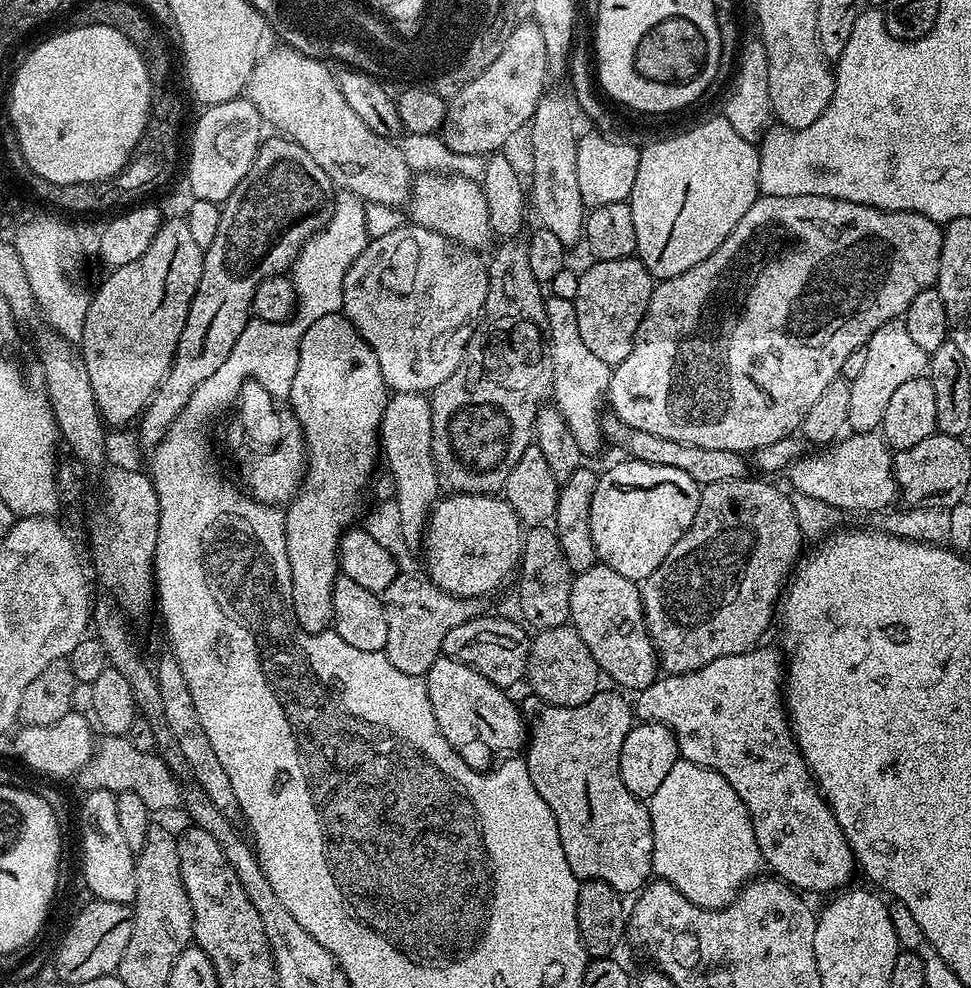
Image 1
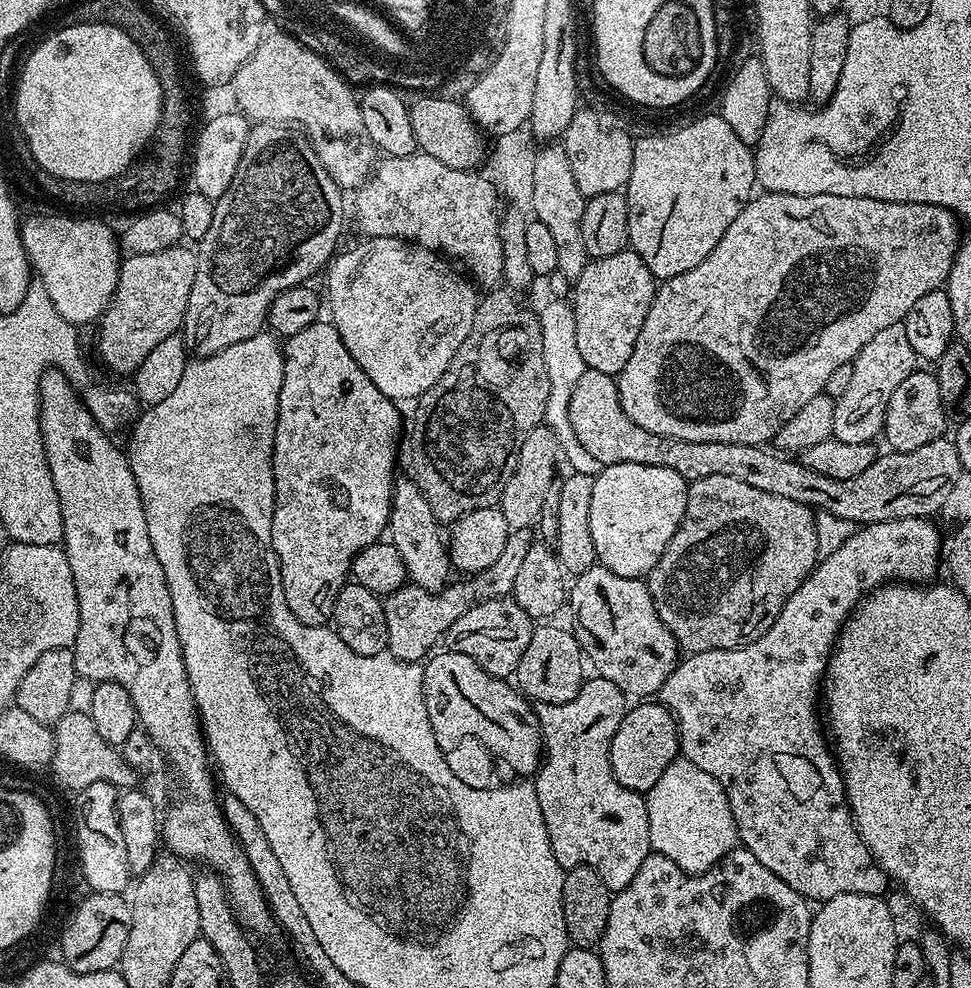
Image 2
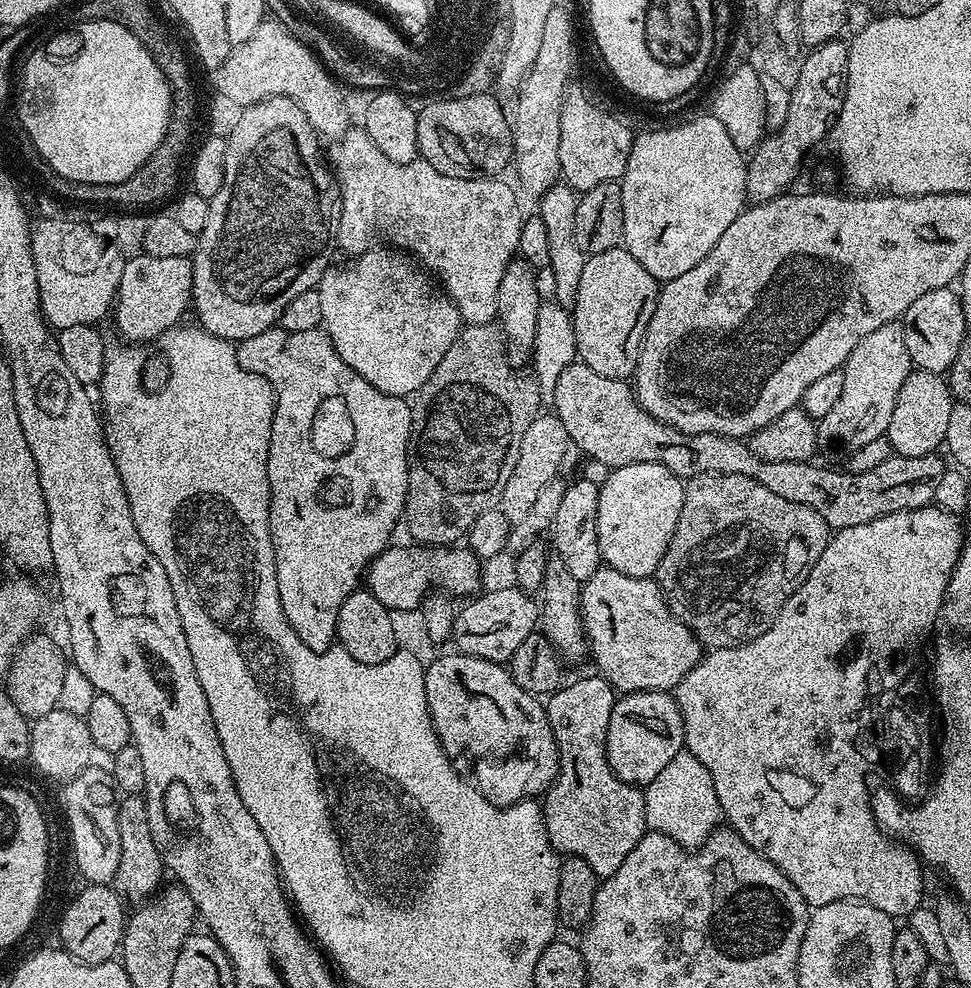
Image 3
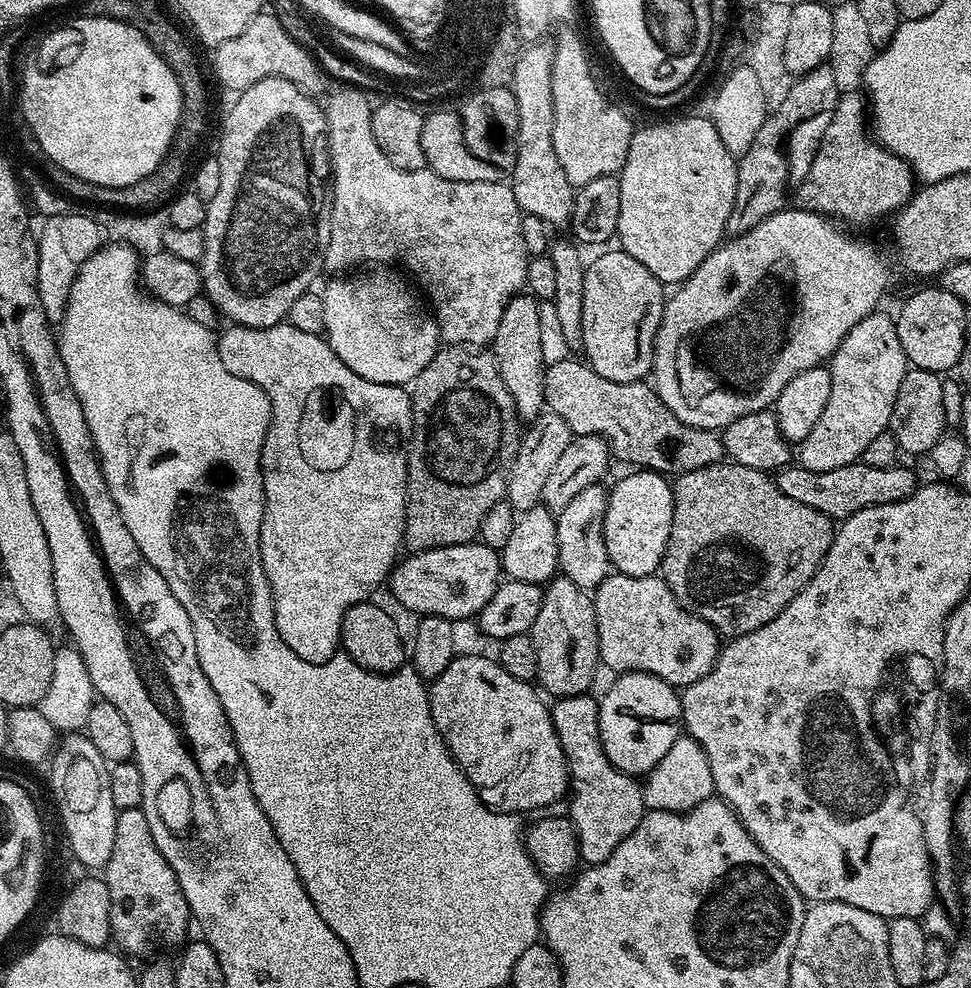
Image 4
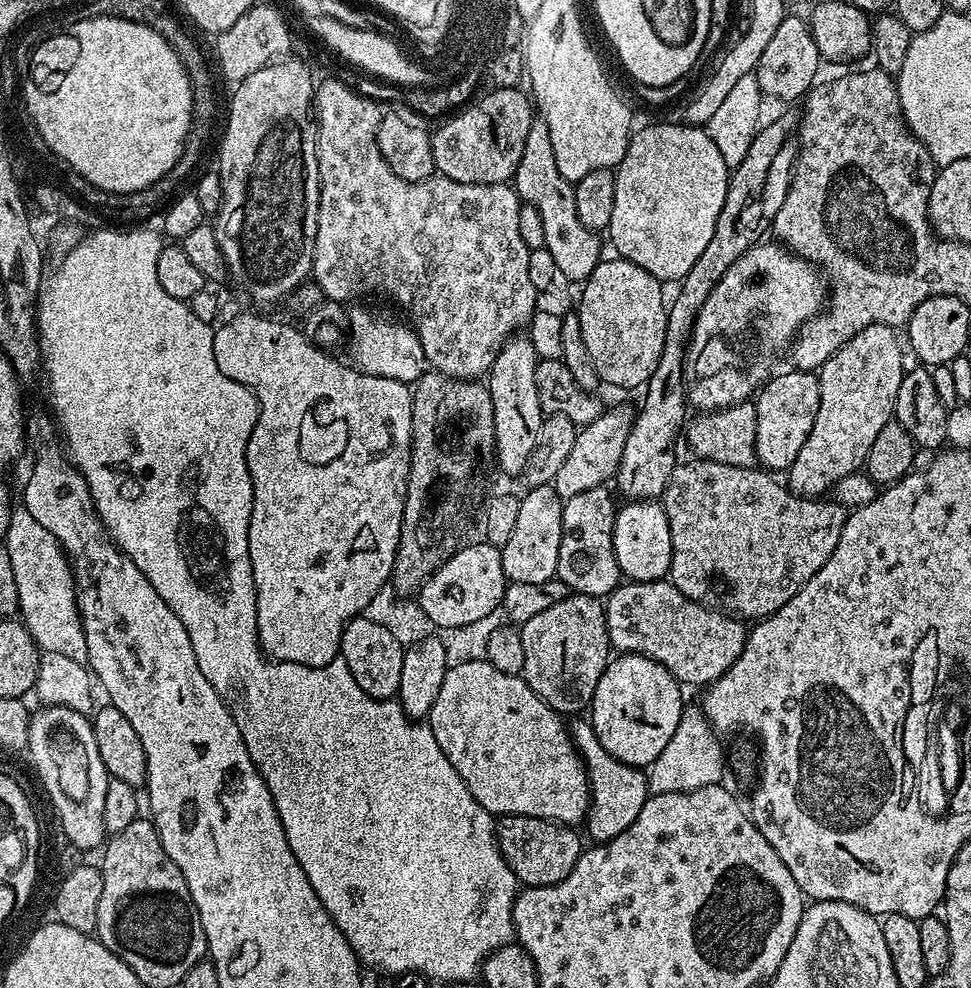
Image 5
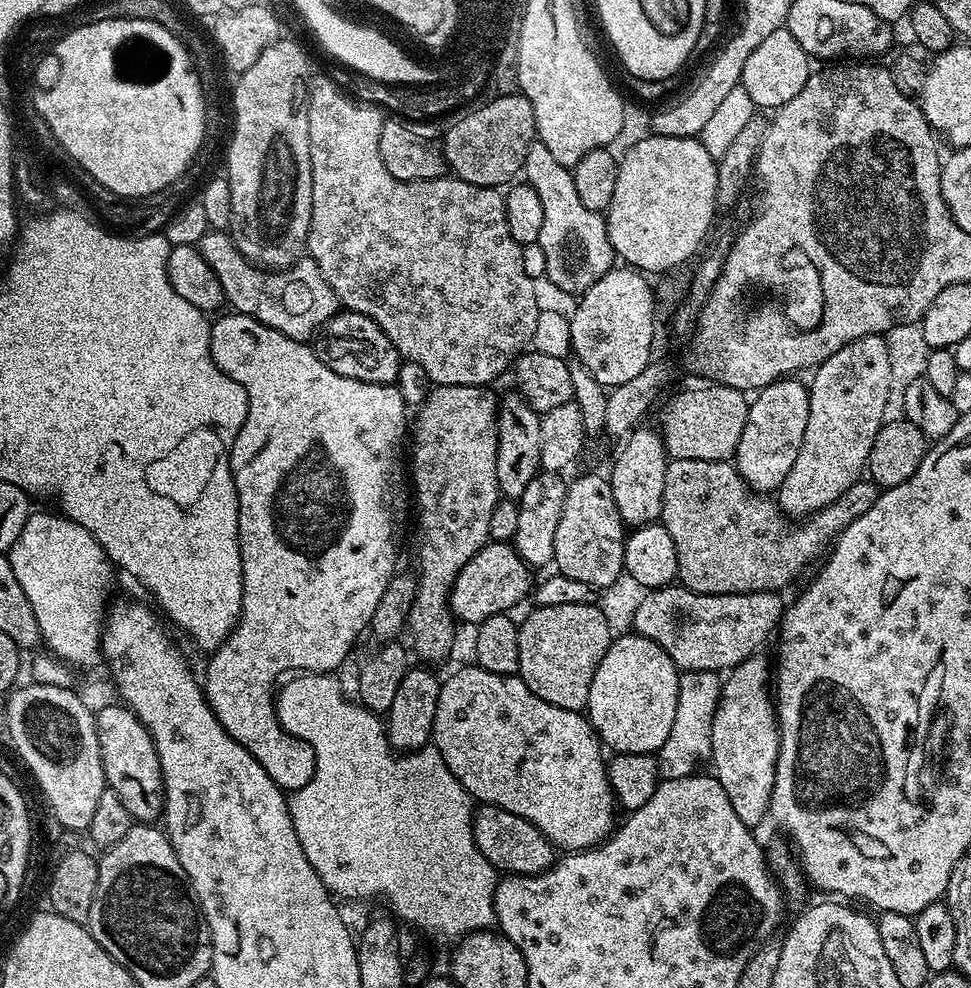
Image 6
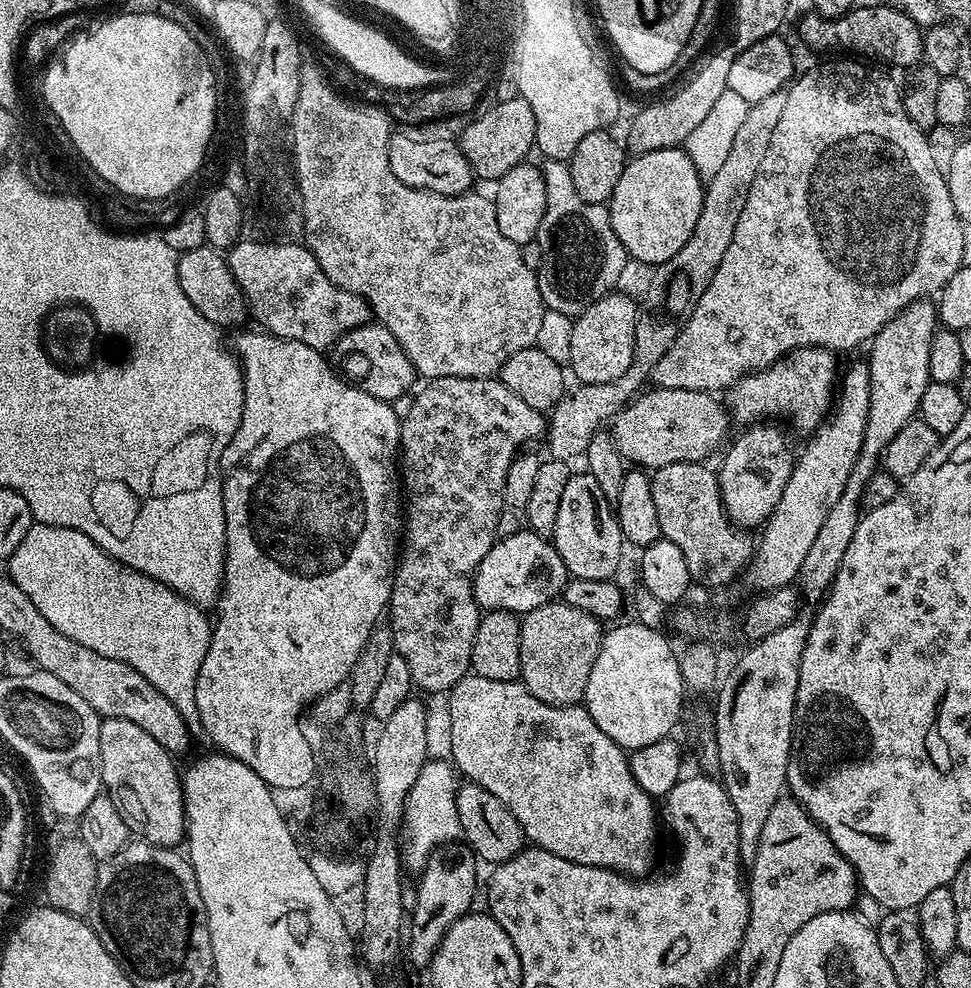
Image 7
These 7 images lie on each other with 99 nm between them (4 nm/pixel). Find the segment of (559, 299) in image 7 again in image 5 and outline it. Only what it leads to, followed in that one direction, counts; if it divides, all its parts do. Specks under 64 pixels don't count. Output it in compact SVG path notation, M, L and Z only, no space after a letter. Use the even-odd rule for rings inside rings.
M533 119L530 134L526 134L526 147L522 150L522 162L518 162L514 187L521 201L534 206L534 210L538 210L542 217L544 247L550 250L560 276L577 282L587 280L602 259L601 237L582 226L578 210L574 206L574 185L562 178L558 171L554 162L554 150L550 146L550 130L546 130L546 122L542 119Z

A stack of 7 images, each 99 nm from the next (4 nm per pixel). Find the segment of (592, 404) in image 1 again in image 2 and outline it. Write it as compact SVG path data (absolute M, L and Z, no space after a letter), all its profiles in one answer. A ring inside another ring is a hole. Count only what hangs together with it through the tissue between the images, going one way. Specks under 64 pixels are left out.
M568 300L547 303L538 308L542 330L542 358L546 358L546 375L550 378L550 394L546 397L543 423L554 430L560 443L563 459L568 459L569 469L595 478L601 470L598 458L593 458L578 442L574 426L570 424L570 394L578 386L578 378L585 372L584 359L578 351L578 333L574 330L574 310Z

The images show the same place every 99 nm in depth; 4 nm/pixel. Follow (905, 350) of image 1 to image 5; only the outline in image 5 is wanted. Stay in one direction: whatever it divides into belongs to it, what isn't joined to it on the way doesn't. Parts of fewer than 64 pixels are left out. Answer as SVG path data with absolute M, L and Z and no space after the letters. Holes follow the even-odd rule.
M871 324L866 326L866 330L858 330L858 334L854 334L854 338L850 338L850 342L846 342L839 350L821 366L818 370L820 377L820 389L822 390L822 398L818 402L818 418L814 418L814 426L810 429L810 434L806 438L806 443L802 446L802 450L798 450L798 458L794 458L792 465L786 470L786 484L791 491L797 496L807 496L809 498L820 498L825 495L838 481L846 478L846 474L851 472L859 472L863 469L866 454L870 454L870 445L874 442L874 437L882 430L882 426L886 426L886 422L890 422L894 418L896 410L896 399L898 398L898 386L902 386L902 378L906 371L904 365L904 352L902 340L898 337L897 329L886 326L885 324Z

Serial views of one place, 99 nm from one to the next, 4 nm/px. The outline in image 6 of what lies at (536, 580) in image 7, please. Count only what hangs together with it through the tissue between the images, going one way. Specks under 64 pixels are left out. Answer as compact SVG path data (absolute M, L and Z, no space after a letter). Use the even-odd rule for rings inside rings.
M489 542L484 545L458 574L452 587L450 607L457 621L464 620L475 626L491 616L511 613L515 604L529 599L534 588L533 569L516 553L515 547L508 542Z

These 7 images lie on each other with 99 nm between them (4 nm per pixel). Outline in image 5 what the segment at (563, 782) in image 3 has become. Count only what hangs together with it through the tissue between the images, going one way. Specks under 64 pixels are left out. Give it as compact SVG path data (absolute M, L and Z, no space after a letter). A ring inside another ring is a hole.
M584 718L573 719L570 724L570 735L572 744L576 747L576 753L584 761L584 768L588 771L588 794L590 807L586 817L588 824L589 841L603 842L612 840L630 822L638 818L642 806L648 801L650 795L648 790L648 777L643 771L629 764L618 762L609 752L596 741L596 733L592 731L592 725Z

